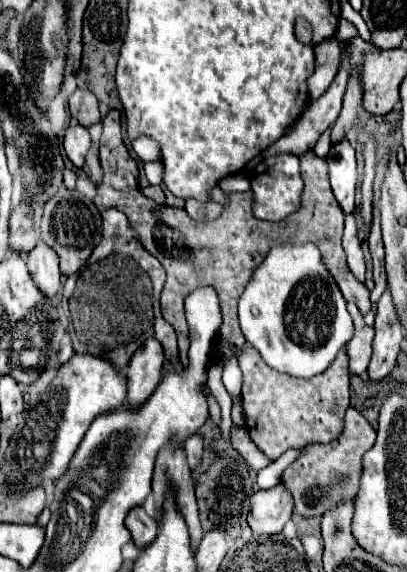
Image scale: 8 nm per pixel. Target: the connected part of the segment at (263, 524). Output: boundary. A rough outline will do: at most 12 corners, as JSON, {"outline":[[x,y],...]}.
{"outline":[[284,484],[254,492],[254,534],[280,532],[294,512]]}

